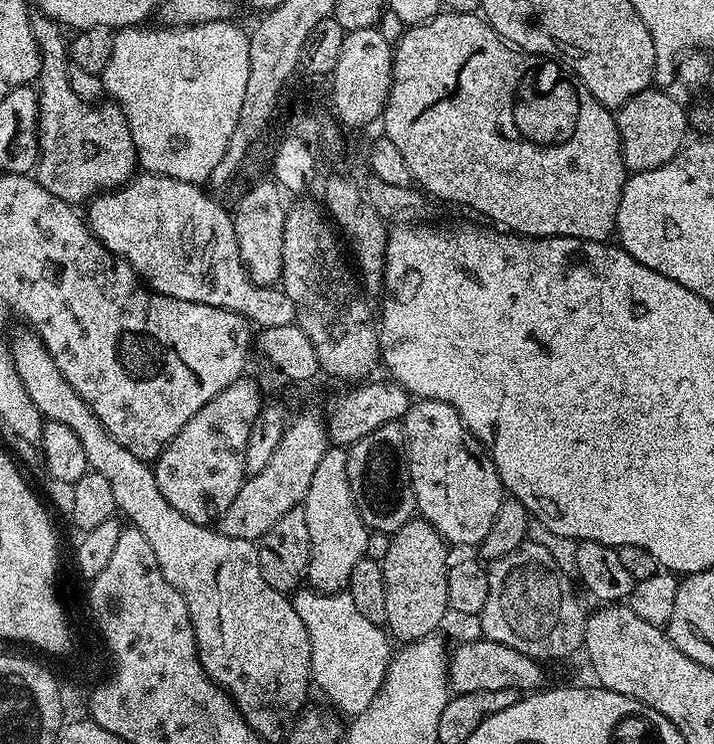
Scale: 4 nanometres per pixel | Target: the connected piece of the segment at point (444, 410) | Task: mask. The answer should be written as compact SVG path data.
M417 399L409 403L402 427L417 513L430 522L430 526L434 526L434 530L438 530L440 537L449 545L461 544L464 548L475 549L484 541L486 534L490 534L490 526L494 526L494 518L498 518L498 510L506 498L504 484L494 462L488 457L478 437L462 422L458 410L446 402Z

